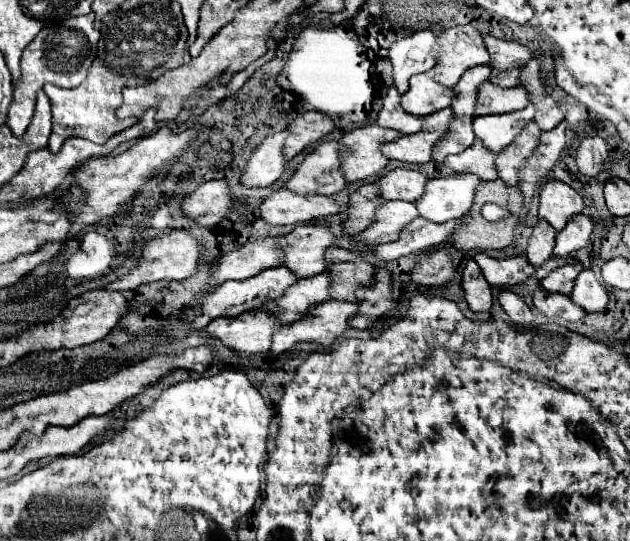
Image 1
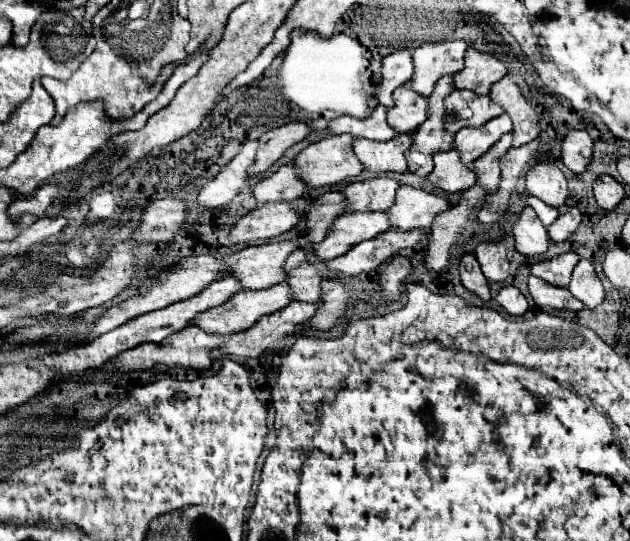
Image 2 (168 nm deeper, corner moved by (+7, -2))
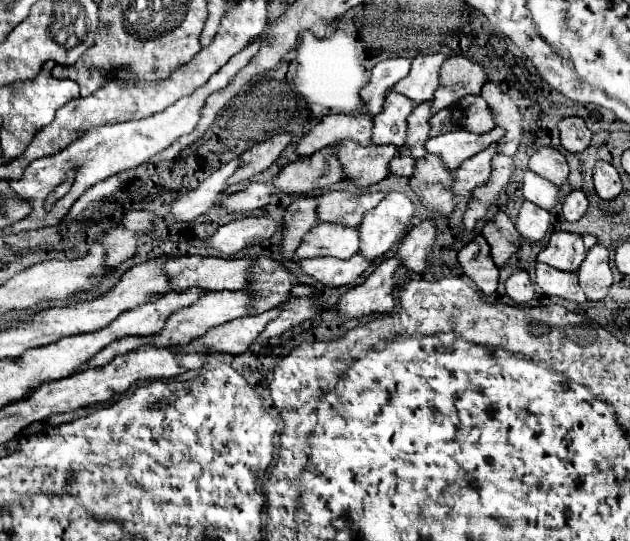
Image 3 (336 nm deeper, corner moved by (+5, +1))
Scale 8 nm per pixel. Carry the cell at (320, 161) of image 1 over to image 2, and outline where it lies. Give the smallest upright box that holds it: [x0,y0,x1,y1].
[255,164,309,202]

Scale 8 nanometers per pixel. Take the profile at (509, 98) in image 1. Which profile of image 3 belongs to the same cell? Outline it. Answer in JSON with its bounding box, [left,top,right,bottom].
[429,95,495,137]

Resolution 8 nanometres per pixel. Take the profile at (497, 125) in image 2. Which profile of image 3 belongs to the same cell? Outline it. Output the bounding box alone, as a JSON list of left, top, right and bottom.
[425,127,503,171]

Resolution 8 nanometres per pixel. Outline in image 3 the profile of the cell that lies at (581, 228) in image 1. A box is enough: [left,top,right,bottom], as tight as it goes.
[563,191,587,221]

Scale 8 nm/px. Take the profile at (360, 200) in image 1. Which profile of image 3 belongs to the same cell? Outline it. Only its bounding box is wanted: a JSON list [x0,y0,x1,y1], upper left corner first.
[279,197,317,259]

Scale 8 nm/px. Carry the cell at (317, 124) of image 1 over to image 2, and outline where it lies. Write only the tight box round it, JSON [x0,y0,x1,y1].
[251,122,309,174]

